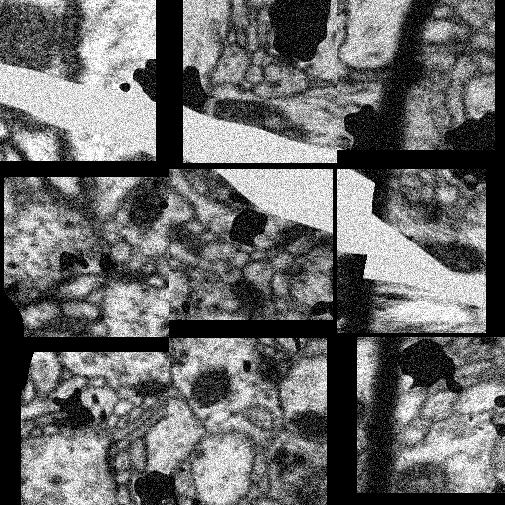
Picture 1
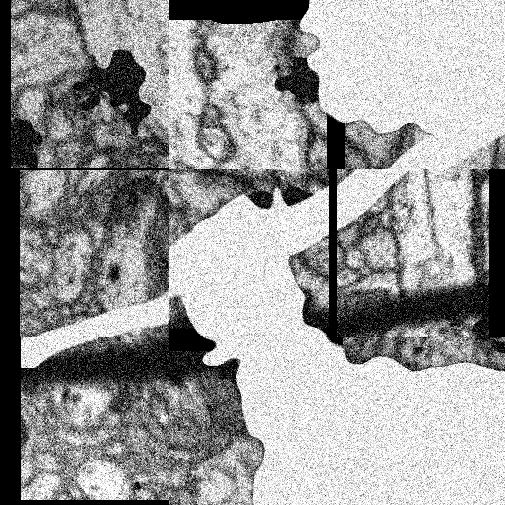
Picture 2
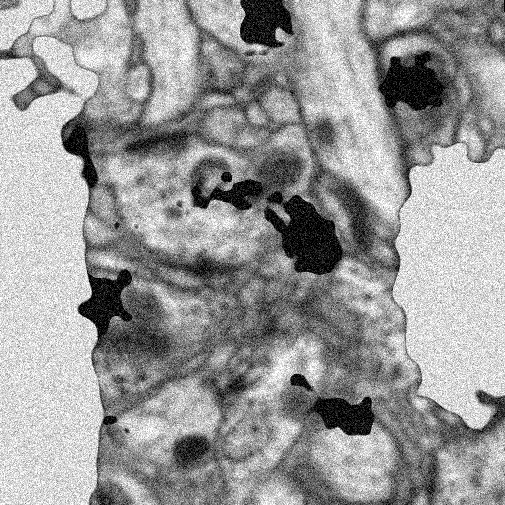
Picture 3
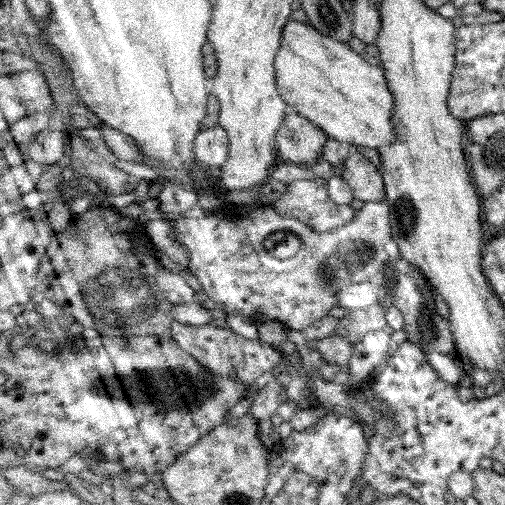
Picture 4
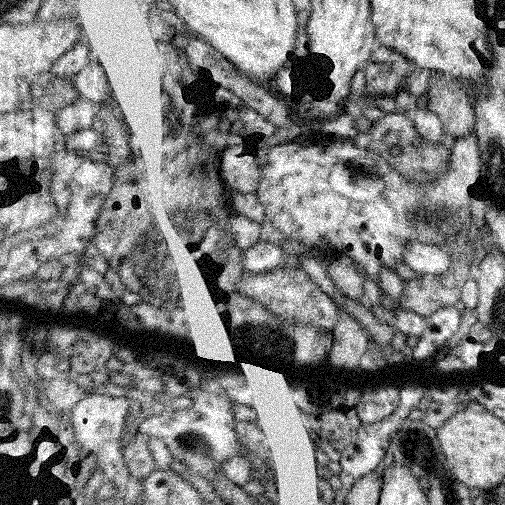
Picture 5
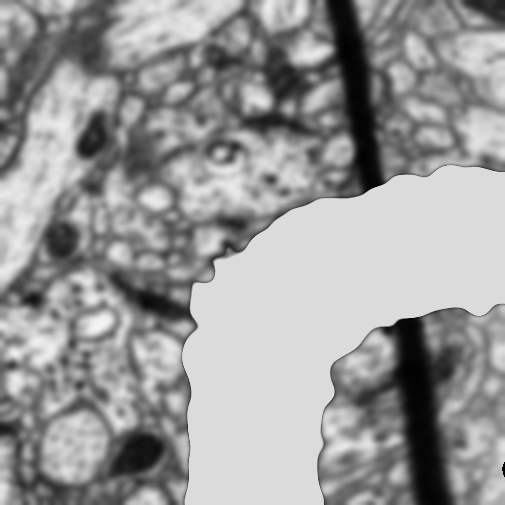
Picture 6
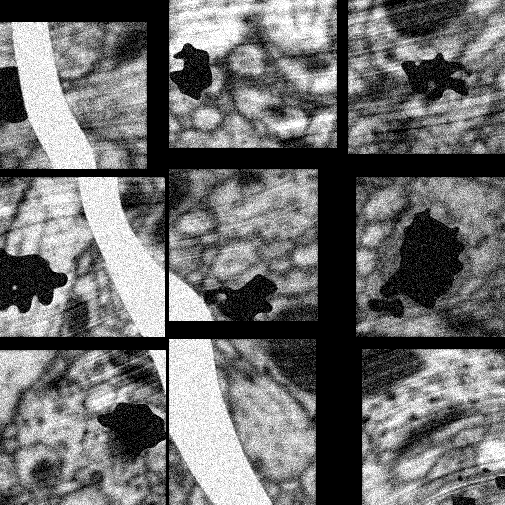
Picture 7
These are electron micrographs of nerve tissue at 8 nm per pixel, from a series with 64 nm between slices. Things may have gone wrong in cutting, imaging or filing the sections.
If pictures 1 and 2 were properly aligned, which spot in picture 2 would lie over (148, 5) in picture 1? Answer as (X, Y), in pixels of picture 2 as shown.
(434, 204)

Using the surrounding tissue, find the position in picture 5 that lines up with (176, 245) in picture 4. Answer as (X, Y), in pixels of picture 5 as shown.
(245, 174)

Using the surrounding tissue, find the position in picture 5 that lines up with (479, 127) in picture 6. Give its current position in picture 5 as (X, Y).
(36, 129)

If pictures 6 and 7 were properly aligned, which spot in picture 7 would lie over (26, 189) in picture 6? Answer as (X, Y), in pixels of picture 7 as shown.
(44, 248)

